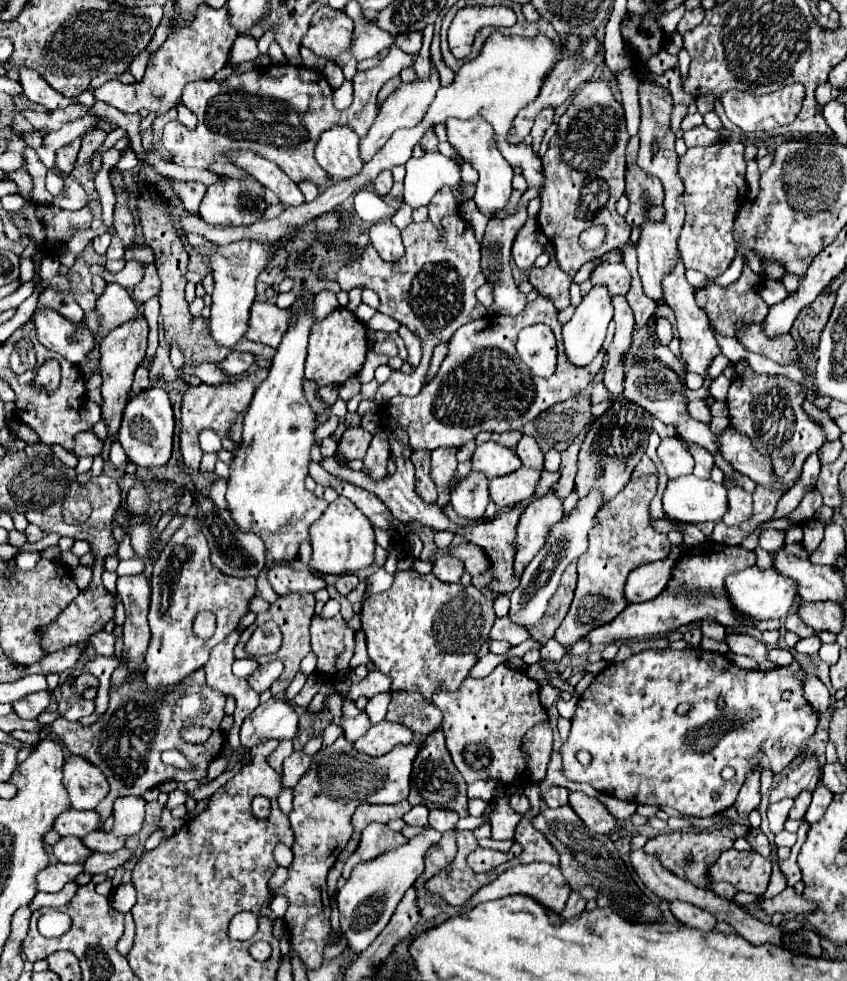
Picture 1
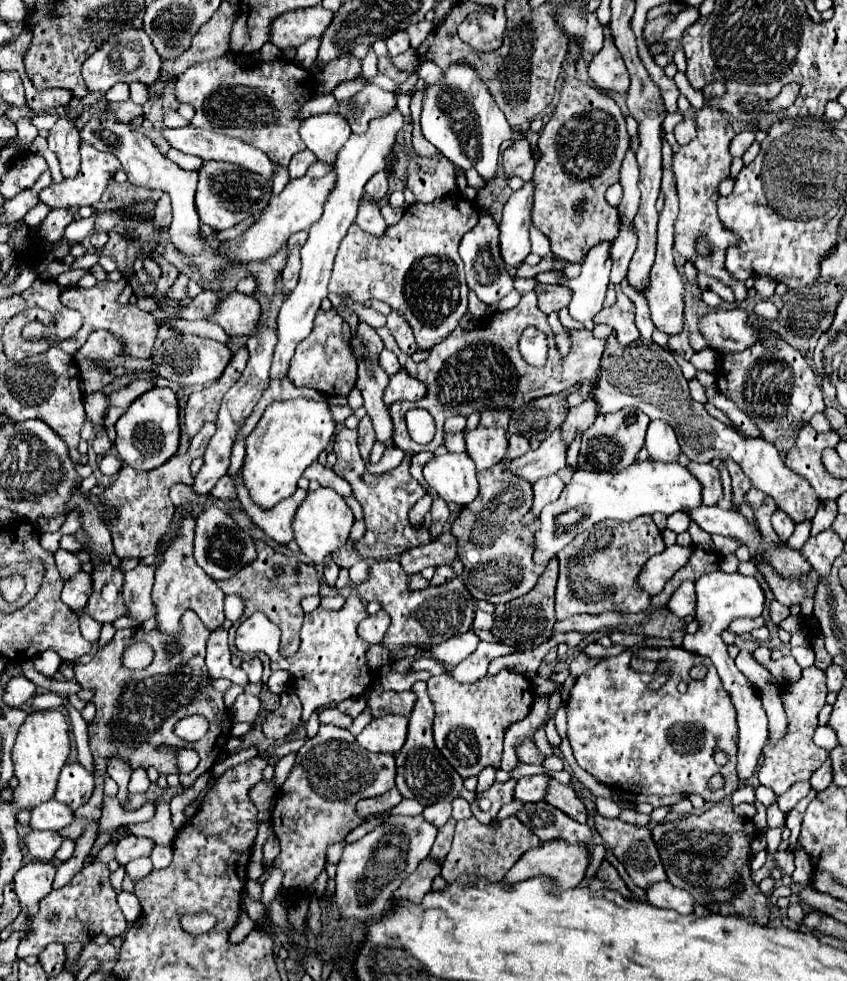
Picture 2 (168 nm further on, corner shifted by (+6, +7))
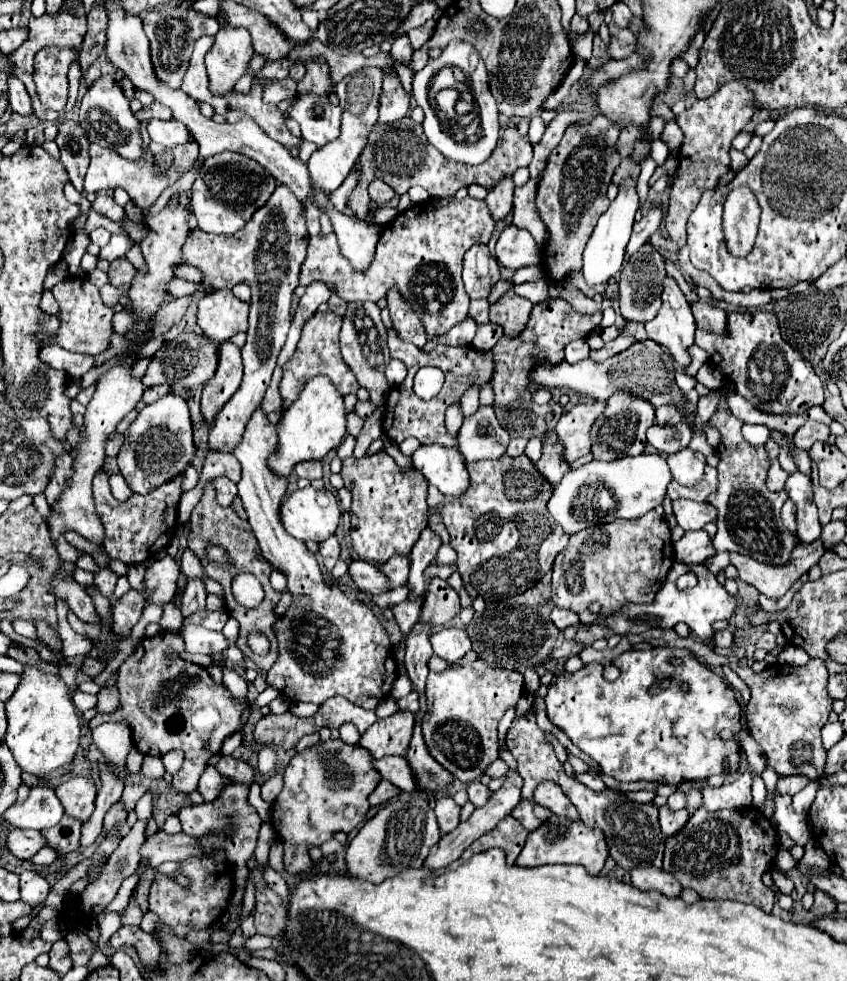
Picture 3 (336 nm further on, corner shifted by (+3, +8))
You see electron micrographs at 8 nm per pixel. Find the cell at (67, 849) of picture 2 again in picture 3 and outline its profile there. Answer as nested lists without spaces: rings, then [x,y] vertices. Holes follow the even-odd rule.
[[[44,847],[44,849],[40,851],[40,855],[34,857],[34,859],[30,859],[30,861],[36,863],[36,865],[50,865],[50,863],[54,863],[56,859],[58,859],[58,851],[52,849],[52,847]]]

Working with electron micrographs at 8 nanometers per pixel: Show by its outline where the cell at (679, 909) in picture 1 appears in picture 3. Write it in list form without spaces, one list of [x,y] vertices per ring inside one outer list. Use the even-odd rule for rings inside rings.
[[[644,867],[634,869],[634,873],[630,875],[634,887],[638,887],[640,891],[660,891],[668,899],[678,899],[682,893],[682,885],[674,879],[674,875],[666,871],[654,871],[652,867]]]

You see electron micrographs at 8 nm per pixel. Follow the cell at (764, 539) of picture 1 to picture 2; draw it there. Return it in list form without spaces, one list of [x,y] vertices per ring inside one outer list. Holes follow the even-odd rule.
[[[777,510],[777,512],[773,514],[771,522],[773,522],[773,528],[775,528],[775,532],[779,534],[779,538],[781,538],[783,542],[787,542],[789,536],[791,536],[791,532],[793,532],[793,528],[795,528],[795,522],[793,522],[785,512],[781,512],[781,510]]]

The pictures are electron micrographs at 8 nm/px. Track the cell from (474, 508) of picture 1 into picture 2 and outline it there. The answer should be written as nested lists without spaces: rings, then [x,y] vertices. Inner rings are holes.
[[[443,454],[433,456],[423,466],[423,478],[445,502],[455,504],[469,504],[479,494],[479,482],[477,482],[477,470],[473,460],[463,454]]]

